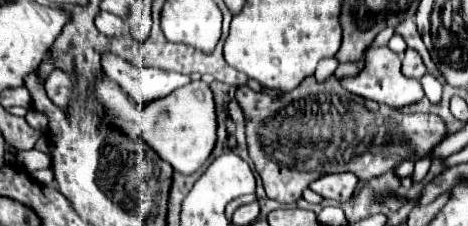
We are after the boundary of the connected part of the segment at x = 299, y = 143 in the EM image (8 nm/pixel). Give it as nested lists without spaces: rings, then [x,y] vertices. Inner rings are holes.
[[[309,76],[309,78],[305,78],[305,82],[301,82],[301,86],[297,86],[297,88],[291,90],[291,92],[285,92],[285,94],[255,92],[255,90],[251,90],[249,86],[239,86],[235,96],[237,96],[239,106],[241,106],[243,112],[245,112],[245,134],[247,134],[249,156],[251,156],[251,160],[253,160],[253,164],[255,164],[255,170],[259,172],[259,176],[261,176],[261,180],[263,180],[263,186],[265,186],[267,196],[269,196],[271,200],[281,202],[281,204],[293,204],[293,202],[297,202],[297,200],[301,198],[301,192],[303,192],[313,180],[317,180],[317,178],[321,178],[321,176],[325,176],[325,174],[331,174],[331,172],[353,172],[353,174],[357,174],[359,180],[371,180],[373,176],[379,176],[379,174],[383,174],[383,172],[387,172],[387,170],[399,166],[399,164],[403,162],[403,158],[419,160],[421,156],[427,156],[427,154],[445,138],[445,134],[447,134],[447,126],[445,126],[445,122],[443,122],[439,116],[435,116],[435,114],[403,114],[403,112],[393,110],[393,108],[389,108],[389,106],[381,106],[381,104],[377,104],[377,102],[359,98],[359,96],[347,92],[347,90],[339,84],[339,80],[337,80],[335,76],[327,78],[323,84],[315,82],[315,78]],[[351,110],[365,110],[365,112],[361,112],[361,114],[365,114],[367,120],[365,120],[365,122],[363,122],[363,120],[353,120],[353,112],[351,112]]]

